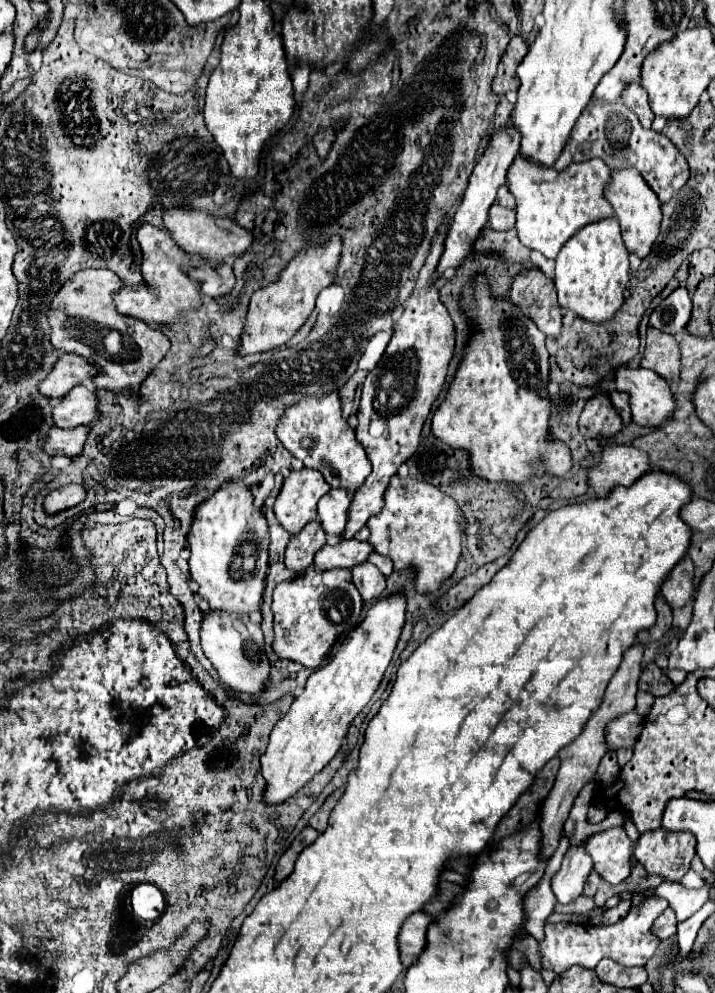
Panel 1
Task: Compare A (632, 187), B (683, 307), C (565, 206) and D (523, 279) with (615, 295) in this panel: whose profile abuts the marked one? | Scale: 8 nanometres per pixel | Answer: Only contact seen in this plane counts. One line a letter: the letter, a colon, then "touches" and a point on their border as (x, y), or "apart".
A: touches (621, 233)
B: apart
C: touches (580, 229)
D: touches (556, 294)

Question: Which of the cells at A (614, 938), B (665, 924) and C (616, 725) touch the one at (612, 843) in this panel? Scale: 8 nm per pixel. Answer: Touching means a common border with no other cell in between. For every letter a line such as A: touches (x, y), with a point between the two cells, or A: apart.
A: apart
B: apart
C: apart

